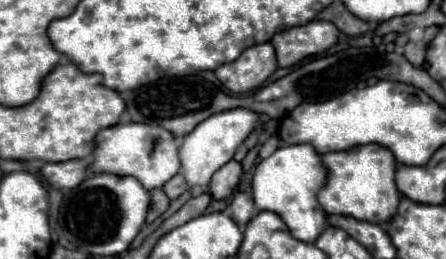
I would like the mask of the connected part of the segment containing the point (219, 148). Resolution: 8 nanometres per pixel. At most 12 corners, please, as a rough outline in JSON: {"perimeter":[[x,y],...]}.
{"perimeter":[[246,108],[212,114],[180,144],[188,186],[208,186],[260,126]]}

